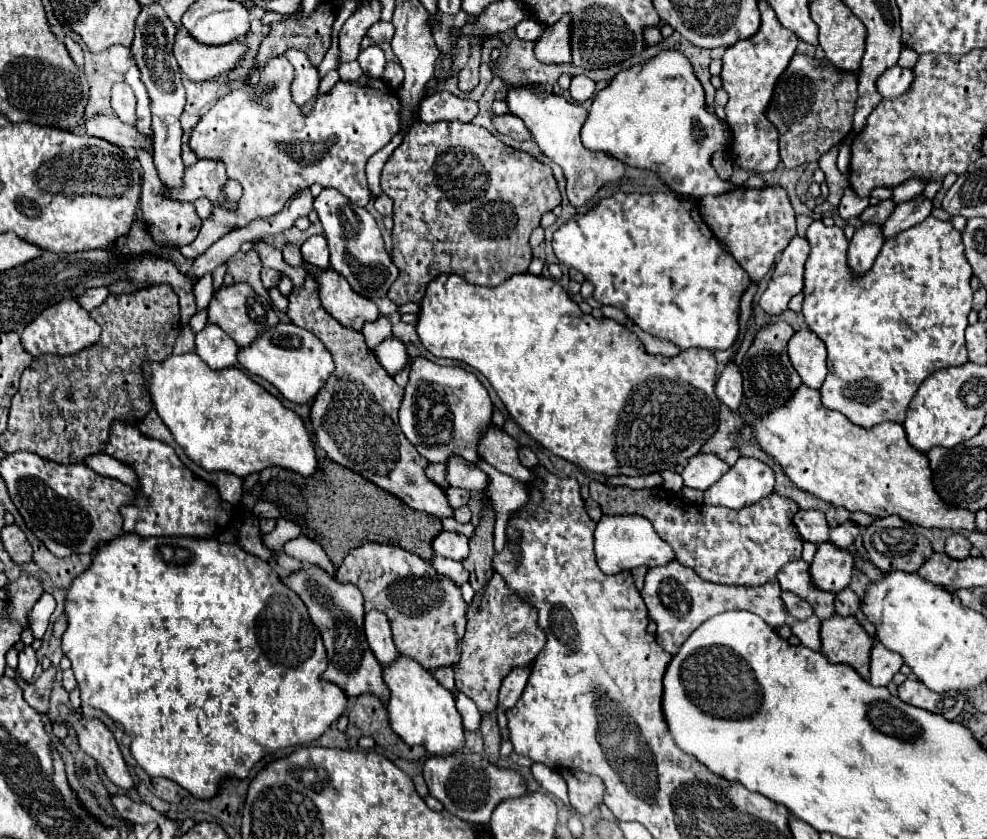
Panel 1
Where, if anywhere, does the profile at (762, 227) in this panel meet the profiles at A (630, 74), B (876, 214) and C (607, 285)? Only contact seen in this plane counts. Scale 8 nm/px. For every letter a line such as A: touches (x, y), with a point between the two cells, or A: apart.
A: touches (716, 195)
B: apart
C: touches (707, 225)

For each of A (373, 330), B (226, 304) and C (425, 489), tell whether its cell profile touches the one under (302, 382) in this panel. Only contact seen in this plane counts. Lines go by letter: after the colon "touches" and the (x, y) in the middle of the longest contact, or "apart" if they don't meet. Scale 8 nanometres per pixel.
A: apart
B: touches (260, 335)
C: touches (326, 349)

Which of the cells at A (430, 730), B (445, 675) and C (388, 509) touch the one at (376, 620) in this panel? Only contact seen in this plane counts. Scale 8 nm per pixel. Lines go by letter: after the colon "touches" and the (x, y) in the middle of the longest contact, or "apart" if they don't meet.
A: touches (392, 662)
B: apart
C: apart

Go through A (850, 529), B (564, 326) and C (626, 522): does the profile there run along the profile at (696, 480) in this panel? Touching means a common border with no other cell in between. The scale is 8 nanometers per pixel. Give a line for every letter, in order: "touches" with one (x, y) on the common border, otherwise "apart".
A: apart
B: touches (692, 456)
C: apart

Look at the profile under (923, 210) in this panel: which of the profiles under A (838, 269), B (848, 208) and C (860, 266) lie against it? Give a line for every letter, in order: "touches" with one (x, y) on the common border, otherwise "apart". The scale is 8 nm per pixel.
A: touches (907, 229)
B: apart
C: touches (881, 233)

